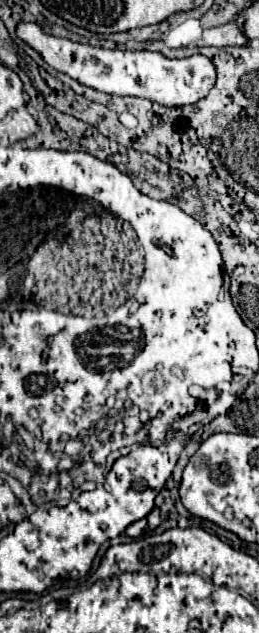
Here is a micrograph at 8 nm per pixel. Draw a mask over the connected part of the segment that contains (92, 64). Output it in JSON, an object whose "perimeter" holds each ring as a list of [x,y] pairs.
{"perimeter":[[[23,21],[17,25],[17,37],[31,49],[35,49],[55,71],[69,75],[81,85],[111,95],[133,95],[161,103],[165,107],[183,107],[203,99],[215,85],[215,65],[203,55],[169,59],[159,51],[121,51],[91,47],[85,43],[73,43],[63,37],[53,37],[45,33],[37,23]]]}

